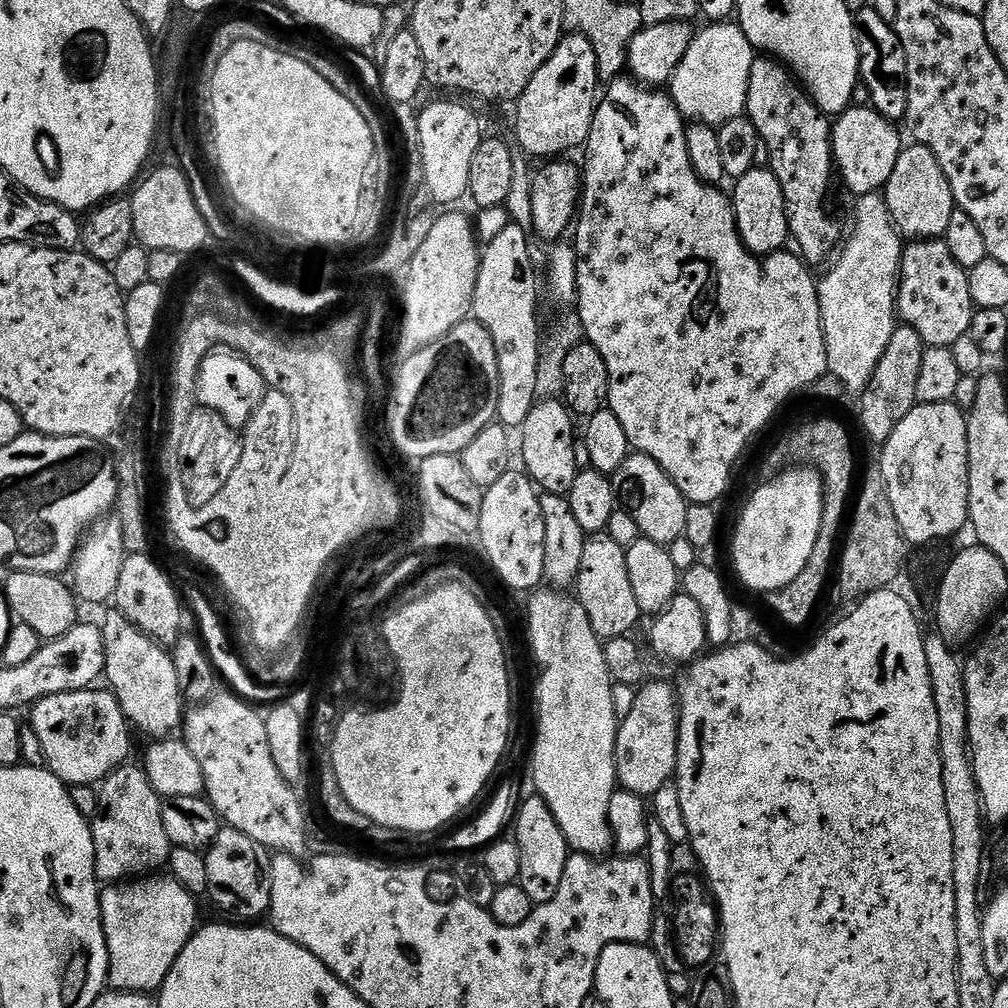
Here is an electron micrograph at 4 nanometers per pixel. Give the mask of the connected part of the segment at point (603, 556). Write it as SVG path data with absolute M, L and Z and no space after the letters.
M592 534L584 541L582 570L578 570L574 596L586 610L586 618L590 618L590 626L594 626L594 634L601 641L635 633L636 623L642 620L626 570L625 549L607 534Z

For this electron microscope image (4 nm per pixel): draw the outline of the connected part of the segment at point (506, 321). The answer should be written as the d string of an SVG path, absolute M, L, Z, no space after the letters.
M509 222L506 230L494 238L494 242L484 244L480 257L478 282L474 286L471 315L494 338L494 350L498 354L498 410L496 420L509 430L523 428L526 418L530 418L530 410L537 403L534 390L537 386L538 362L542 341L540 316L536 313L536 279L538 273L530 260L527 250L530 236L522 226Z

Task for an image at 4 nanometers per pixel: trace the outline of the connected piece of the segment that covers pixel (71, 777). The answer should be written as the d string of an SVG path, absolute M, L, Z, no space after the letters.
M101 688L50 694L31 705L30 726L38 734L38 742L42 742L45 765L65 786L99 785L132 752L133 733L122 706L111 690Z

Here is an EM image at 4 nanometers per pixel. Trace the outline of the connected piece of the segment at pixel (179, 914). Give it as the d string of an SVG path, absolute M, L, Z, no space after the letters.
M149 874L143 878L133 879L131 882L116 882L111 886L105 887L100 893L100 913L102 914L104 933L106 934L106 946L108 947L108 984L118 992L159 993L160 987L164 984L166 974L170 974L170 970L174 966L178 954L182 954L186 942L192 937L193 932L197 931L196 904L198 904L197 897L191 896L171 874Z

